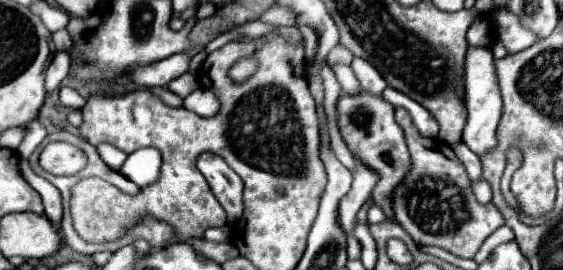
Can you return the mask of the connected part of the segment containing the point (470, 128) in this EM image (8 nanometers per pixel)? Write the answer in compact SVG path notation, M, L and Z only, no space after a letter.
M469 46L467 58L465 58L465 104L469 110L469 118L463 130L463 142L469 146L469 150L473 150L479 156L487 154L489 150L497 146L495 130L497 130L497 124L501 118L501 106L503 106L493 60L495 58L491 54L491 48L483 48L483 46L479 48Z

